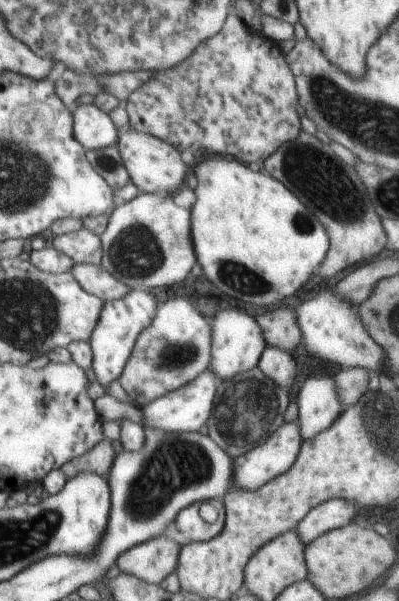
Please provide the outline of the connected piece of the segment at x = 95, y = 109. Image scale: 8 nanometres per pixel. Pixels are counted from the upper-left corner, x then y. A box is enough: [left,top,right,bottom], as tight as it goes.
[71,105,119,151]

